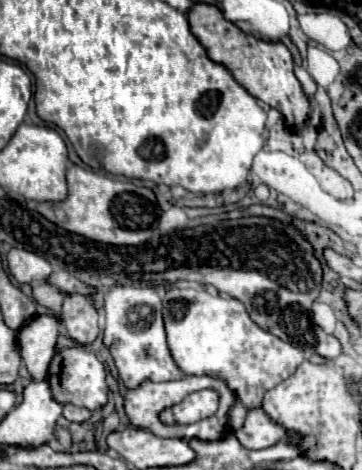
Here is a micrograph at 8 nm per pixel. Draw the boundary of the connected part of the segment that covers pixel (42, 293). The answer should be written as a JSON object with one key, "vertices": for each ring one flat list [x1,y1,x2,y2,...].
{"vertices":[[38,282,38,284,34,284,34,286,32,286,32,296,34,296,34,300,36,300,38,304,50,308,54,314,58,314,60,308,62,308,62,298,64,298,64,294,62,294,56,286,52,286,52,284,48,284,48,282]]}

